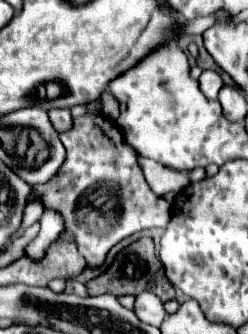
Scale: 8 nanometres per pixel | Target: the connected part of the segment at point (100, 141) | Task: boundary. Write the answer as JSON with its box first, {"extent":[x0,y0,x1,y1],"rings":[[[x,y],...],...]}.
{"extent":[31,111,171,269],"rings":[[[95,111],[73,119],[69,131],[59,133],[67,149],[61,171],[49,183],[33,185],[31,197],[39,199],[45,209],[63,215],[65,231],[61,241],[75,241],[79,253],[87,261],[87,269],[101,269],[113,245],[121,239],[151,227],[167,227],[171,219],[171,203],[157,197],[137,163],[137,153],[123,139],[119,125]]]}

